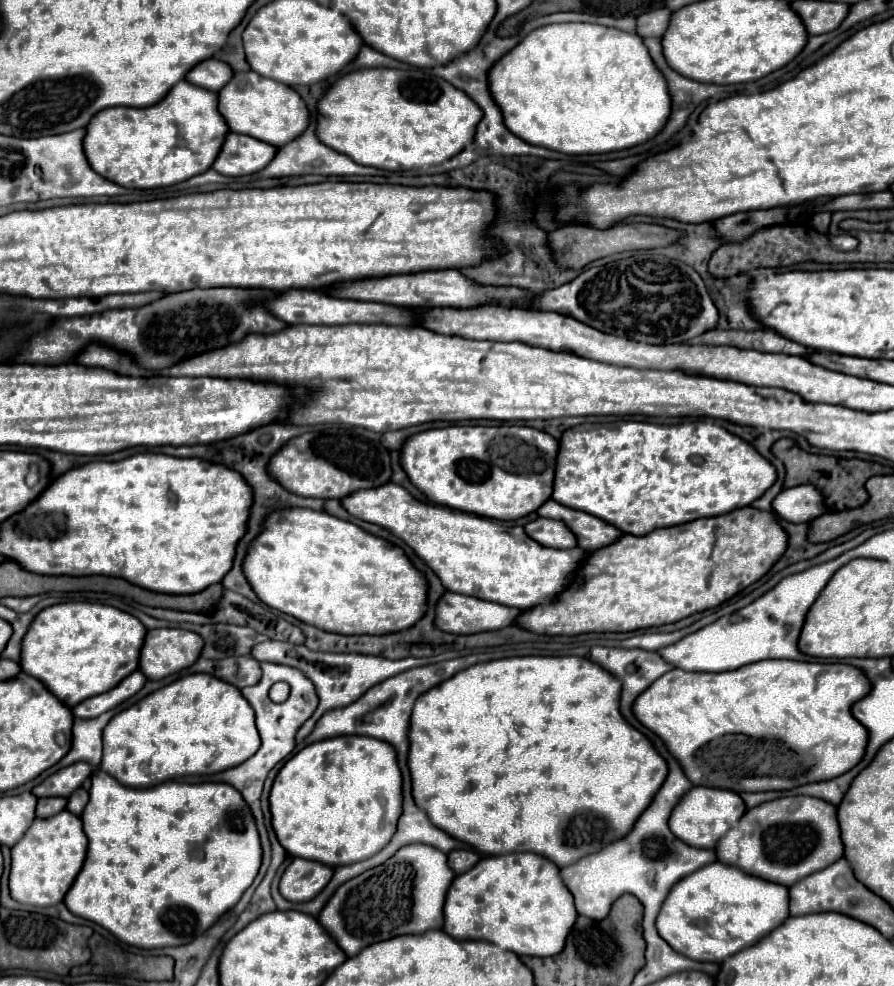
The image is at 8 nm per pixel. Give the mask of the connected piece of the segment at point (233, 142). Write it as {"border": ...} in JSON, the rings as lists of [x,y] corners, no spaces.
{"border":[[[230,132],[212,168],[224,176],[246,176],[266,168],[274,156],[276,148],[272,144]]]}

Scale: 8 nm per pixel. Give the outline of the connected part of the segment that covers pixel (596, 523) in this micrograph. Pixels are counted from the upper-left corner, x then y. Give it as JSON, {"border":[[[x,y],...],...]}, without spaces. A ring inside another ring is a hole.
{"border":[[[548,500],[546,504],[542,504],[538,508],[538,516],[564,522],[570,528],[570,532],[576,536],[578,548],[588,550],[588,552],[594,548],[602,548],[606,544],[612,544],[618,536],[622,536],[622,532],[618,532],[614,526],[606,524],[604,520],[594,518],[594,516],[580,512],[580,510],[566,508],[554,500]]]}

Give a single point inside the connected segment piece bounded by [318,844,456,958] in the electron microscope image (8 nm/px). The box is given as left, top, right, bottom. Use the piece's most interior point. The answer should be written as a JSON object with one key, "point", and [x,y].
{"point":[405,895]}

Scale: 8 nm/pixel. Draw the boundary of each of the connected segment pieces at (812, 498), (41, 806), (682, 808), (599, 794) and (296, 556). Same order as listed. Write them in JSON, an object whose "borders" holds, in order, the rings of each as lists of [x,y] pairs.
{"borders":[[[[810,486],[786,488],[774,498],[772,510],[778,518],[792,522],[792,524],[812,522],[814,518],[824,514],[822,494]]],[[[40,798],[36,806],[36,816],[38,818],[48,818],[66,808],[66,798]]],[[[694,786],[682,800],[676,804],[672,816],[670,816],[670,830],[680,836],[680,840],[686,840],[686,844],[696,848],[716,848],[718,840],[738,824],[738,820],[744,816],[746,804],[744,800],[730,790],[720,788],[706,788],[706,786]]],[[[520,656],[470,666],[466,672],[460,672],[458,676],[446,680],[446,684],[438,684],[438,688],[422,694],[418,698],[418,704],[414,706],[410,718],[412,744],[408,754],[414,800],[418,800],[418,806],[426,810],[430,820],[434,820],[434,824],[438,824],[440,828],[446,828],[450,836],[458,836],[458,840],[494,856],[528,850],[542,854],[564,868],[566,864],[574,864],[574,860],[580,860],[582,856],[606,848],[606,844],[622,840],[626,834],[630,834],[642,810],[648,808],[648,804],[662,788],[668,768],[664,758],[650,744],[650,740],[620,714],[620,692],[622,682],[614,674],[606,672],[600,664],[580,656]]],[[[284,508],[280,512],[270,512],[262,532],[248,546],[242,572],[256,596],[270,608],[336,634],[400,632],[410,628],[424,614],[426,606],[426,578],[398,546],[320,510]]]]}

